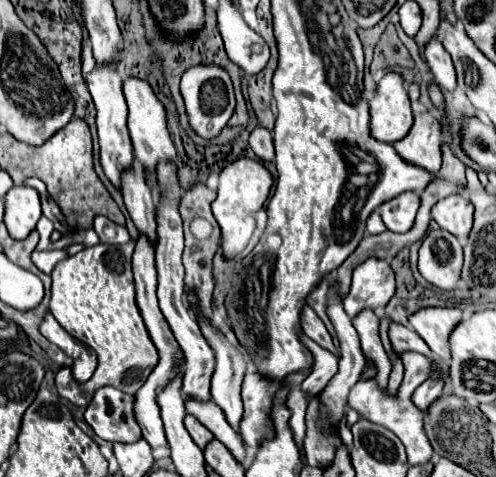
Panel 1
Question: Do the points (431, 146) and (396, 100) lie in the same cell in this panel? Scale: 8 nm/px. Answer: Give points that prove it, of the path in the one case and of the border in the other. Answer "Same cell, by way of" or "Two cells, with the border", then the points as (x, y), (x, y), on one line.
Two cells, with the border (392, 144), (395, 143), (397, 140), (401, 140), (401, 138), (404, 138), (409, 133), (409, 130), (411, 129), (411, 126), (414, 122), (415, 112)

